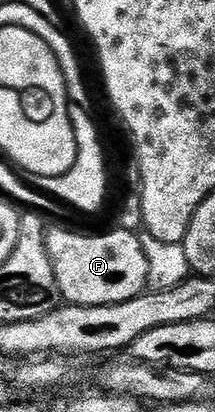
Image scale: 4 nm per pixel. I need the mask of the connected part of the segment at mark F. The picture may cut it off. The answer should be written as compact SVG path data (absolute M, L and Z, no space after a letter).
M68 228L47 229L46 250L54 266L54 278L60 287L60 295L69 304L78 306L110 306L118 302L130 302L130 298L140 296L149 287L148 259L140 236L135 231L116 233L104 230L101 236L83 236Z

